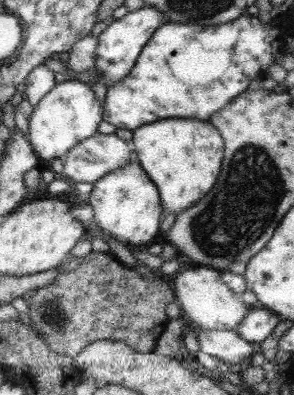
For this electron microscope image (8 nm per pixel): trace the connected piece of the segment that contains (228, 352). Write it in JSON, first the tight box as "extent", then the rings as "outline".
{"extent":[189,326,259,366],"outline":[[[192,326],[189,329],[195,332],[201,353],[207,353],[229,366],[237,363],[246,366],[250,361],[249,357],[259,351],[257,344],[243,340],[235,330],[205,331]]]}

